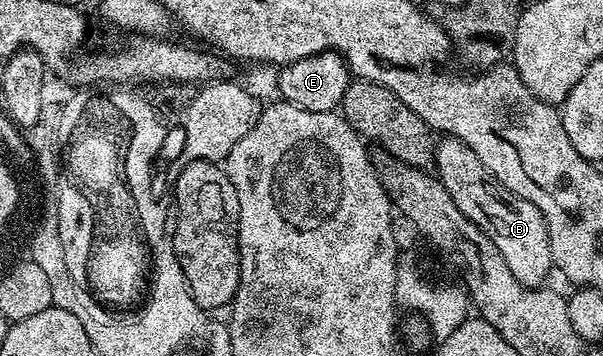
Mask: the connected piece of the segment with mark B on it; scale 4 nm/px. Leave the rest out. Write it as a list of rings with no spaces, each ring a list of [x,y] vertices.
[[[444,137],[435,147],[434,173],[439,183],[453,196],[453,204],[473,220],[497,244],[497,252],[505,256],[505,264],[509,264],[509,272],[521,280],[523,286],[542,287],[547,273],[552,273],[551,249],[549,248],[549,228],[545,224],[545,216],[529,204],[529,200],[521,200],[509,188],[492,178],[489,168],[477,160],[477,152],[469,148],[460,138]]]

